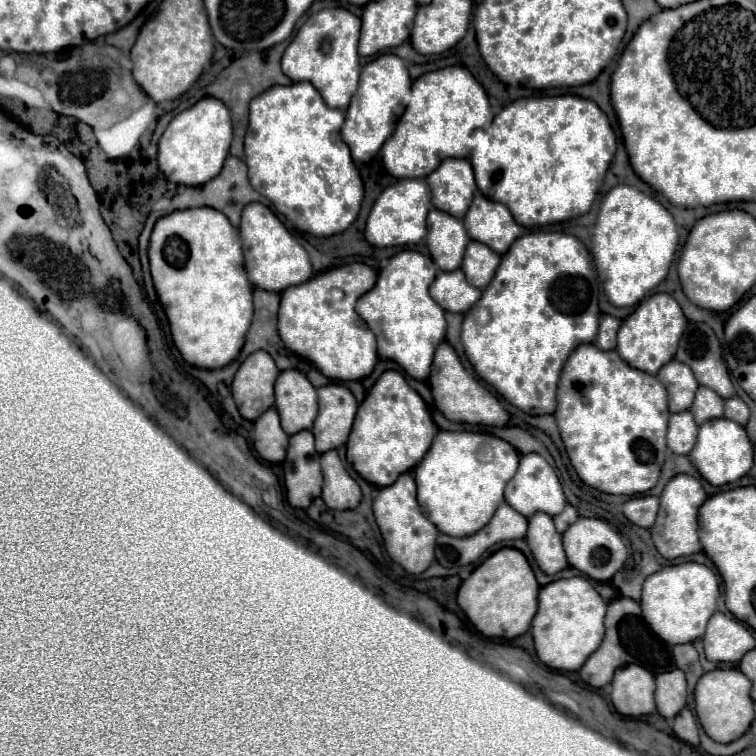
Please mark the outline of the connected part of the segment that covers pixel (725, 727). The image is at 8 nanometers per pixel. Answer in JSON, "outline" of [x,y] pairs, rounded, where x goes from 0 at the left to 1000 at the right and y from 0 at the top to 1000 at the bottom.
{"outline":[[[974,884],[934,889],[918,913],[921,944],[931,968],[947,981],[968,981],[979,976],[997,952],[997,929],[992,923],[992,899]]]}

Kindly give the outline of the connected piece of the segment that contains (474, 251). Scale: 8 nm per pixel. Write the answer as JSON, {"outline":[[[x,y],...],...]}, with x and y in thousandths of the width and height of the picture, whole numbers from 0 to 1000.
{"outline":[[[624,317],[619,323],[619,331],[614,333],[614,344],[608,354],[614,357],[619,373],[624,373],[624,378],[638,384],[651,370],[659,349],[661,349],[661,336],[656,336],[638,320]]]}

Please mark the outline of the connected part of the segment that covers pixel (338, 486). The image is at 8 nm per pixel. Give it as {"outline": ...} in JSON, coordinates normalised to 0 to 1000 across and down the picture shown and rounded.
{"outline":[[[444,595],[426,601],[423,611],[426,611],[426,624],[429,624],[426,661],[431,664],[431,669],[442,672],[442,675],[471,672],[476,659],[479,659],[476,643],[452,616]]]}

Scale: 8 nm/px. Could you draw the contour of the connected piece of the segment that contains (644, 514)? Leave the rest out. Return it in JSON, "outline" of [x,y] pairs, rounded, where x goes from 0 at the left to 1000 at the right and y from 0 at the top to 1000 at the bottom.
{"outline":[[[847,656],[847,659],[833,659],[823,669],[825,683],[839,690],[841,696],[860,698],[865,693],[868,677],[870,677],[870,659],[868,656]]]}

